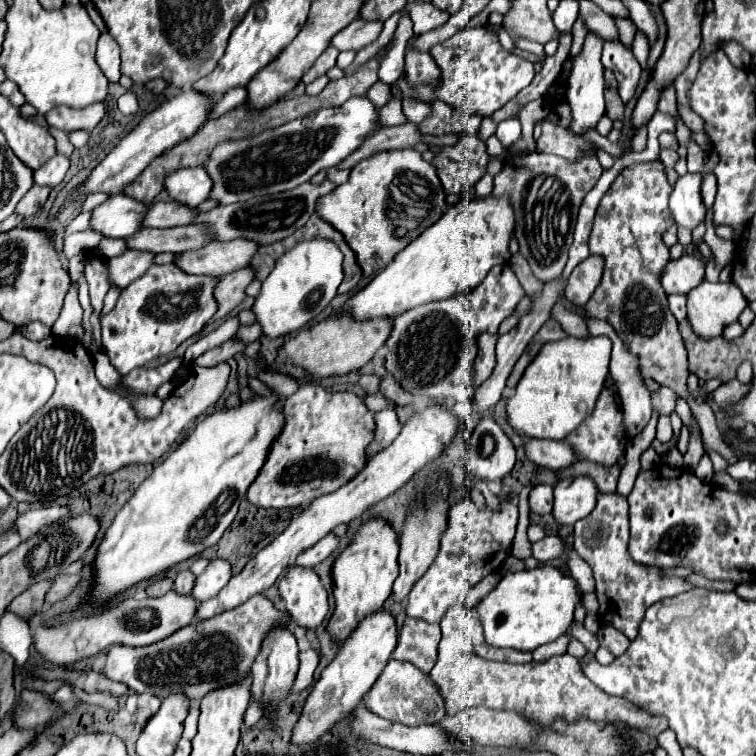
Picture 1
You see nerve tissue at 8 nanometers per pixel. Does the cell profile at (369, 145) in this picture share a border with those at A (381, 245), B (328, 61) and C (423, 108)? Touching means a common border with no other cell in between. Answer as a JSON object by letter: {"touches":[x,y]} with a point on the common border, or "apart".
{"A":{"touches":[378,153]},"B":"apart","C":{"touches":[410,122]}}

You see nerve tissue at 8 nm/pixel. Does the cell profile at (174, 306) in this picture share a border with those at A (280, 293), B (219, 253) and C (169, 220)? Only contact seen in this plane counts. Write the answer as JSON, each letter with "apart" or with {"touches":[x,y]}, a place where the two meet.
{"A":"apart","B":{"touches":[193,274]},"C":"apart"}

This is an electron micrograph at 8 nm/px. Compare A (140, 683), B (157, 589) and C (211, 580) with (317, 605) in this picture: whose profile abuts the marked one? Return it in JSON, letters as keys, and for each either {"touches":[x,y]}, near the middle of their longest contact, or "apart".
{"A":{"touches":[289,615]},"B":"apart","C":"apart"}

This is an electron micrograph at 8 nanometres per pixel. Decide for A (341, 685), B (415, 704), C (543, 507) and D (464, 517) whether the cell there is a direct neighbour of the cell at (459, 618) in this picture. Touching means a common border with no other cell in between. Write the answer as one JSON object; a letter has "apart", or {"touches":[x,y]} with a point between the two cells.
{"A":"apart","B":{"touches":[438,690]},"C":"apart","D":{"touches":[448,609]}}

